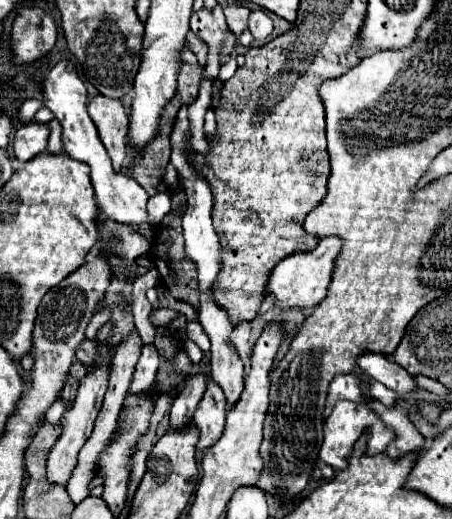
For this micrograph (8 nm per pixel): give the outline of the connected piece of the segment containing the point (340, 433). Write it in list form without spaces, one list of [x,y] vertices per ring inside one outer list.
[[[338,401],[332,409],[332,413],[324,421],[324,443],[320,447],[320,459],[330,465],[332,469],[346,469],[348,467],[348,457],[352,455],[352,447],[362,435],[362,431],[370,433],[370,439],[367,442],[365,453],[367,455],[377,455],[385,452],[386,445],[390,439],[394,439],[394,433],[390,427],[386,427],[370,407],[364,403],[352,403],[352,401]]]

